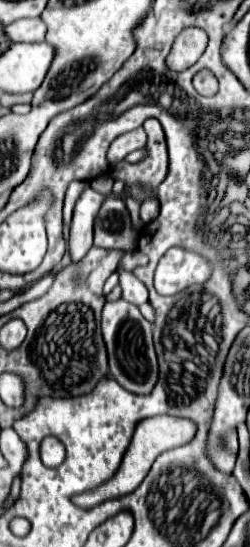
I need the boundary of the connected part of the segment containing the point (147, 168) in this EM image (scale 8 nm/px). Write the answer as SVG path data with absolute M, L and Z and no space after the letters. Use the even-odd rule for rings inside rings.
M147 119L143 123L147 131L147 149L149 157L141 163L127 163L121 161L111 167L111 173L115 179L121 179L125 183L125 189L129 191L133 185L141 185L149 191L157 189L159 183L167 175L167 145L165 145L165 133L157 119Z

